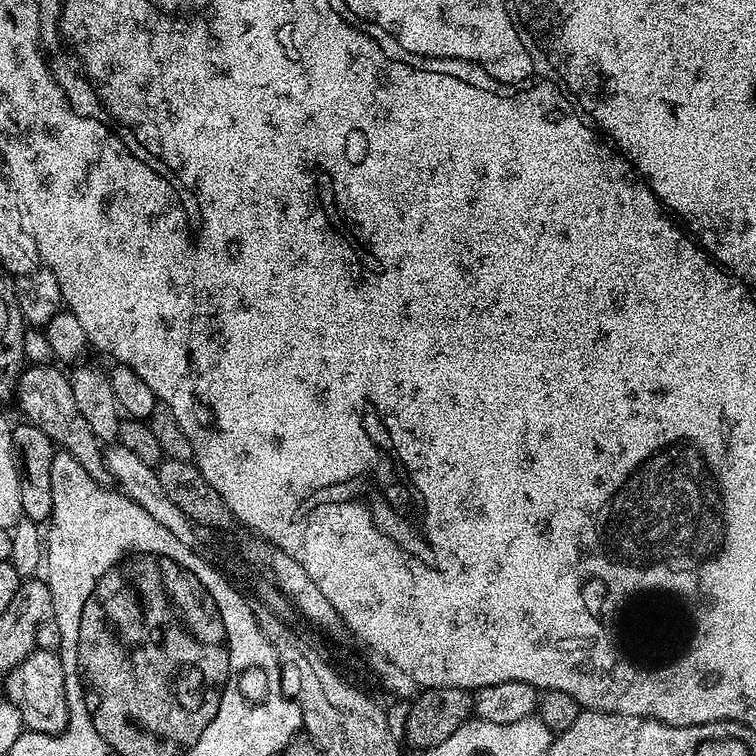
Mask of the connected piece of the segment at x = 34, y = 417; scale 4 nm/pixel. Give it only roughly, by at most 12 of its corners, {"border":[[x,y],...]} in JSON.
{"border":[[56,366],[25,367],[14,404],[105,486],[102,441]]}

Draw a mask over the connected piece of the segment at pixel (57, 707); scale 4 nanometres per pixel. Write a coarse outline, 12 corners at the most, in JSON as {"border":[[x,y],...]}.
{"border":[[31,652],[2,682],[29,732],[68,728],[59,655]]}

